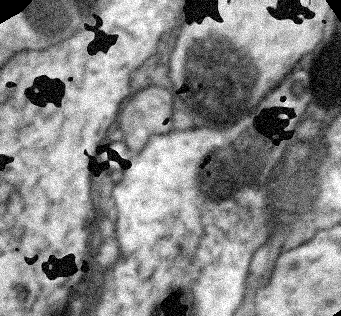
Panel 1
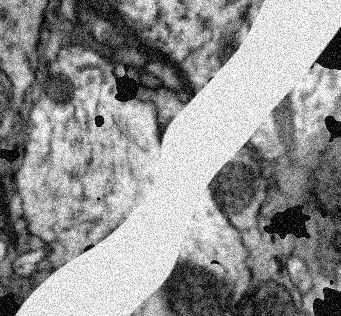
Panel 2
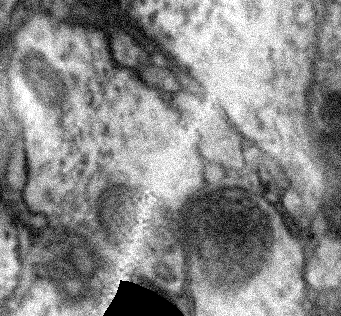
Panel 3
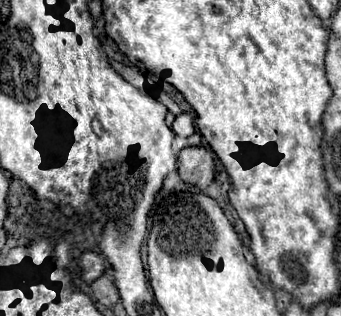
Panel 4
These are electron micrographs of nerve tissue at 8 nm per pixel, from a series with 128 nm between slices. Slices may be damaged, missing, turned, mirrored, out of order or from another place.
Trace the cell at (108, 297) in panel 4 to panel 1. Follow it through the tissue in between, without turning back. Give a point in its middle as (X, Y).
(307, 128)

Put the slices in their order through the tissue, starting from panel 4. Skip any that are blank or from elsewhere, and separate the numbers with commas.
4, 1, 3, 2

